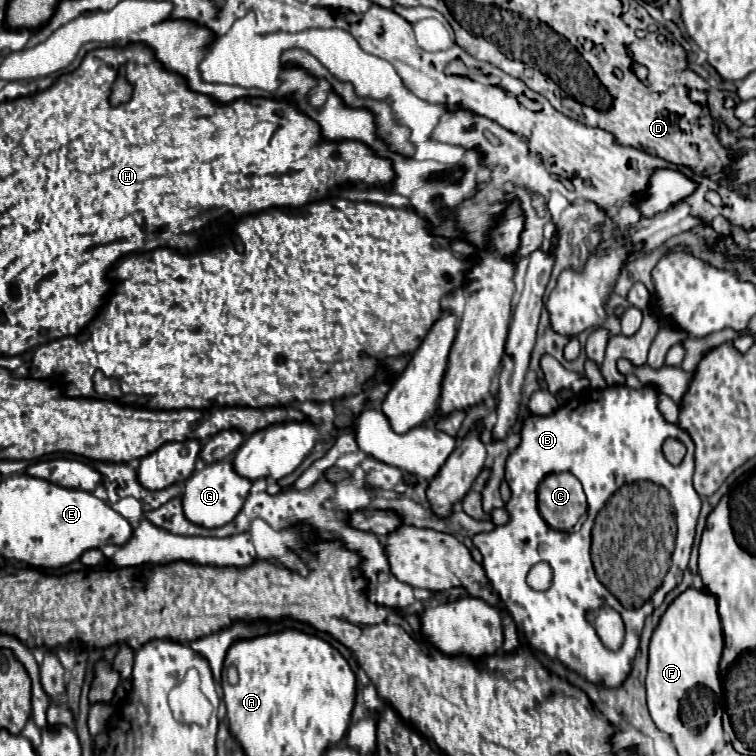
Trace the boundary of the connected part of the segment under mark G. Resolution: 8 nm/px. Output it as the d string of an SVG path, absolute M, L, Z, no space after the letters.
M222 460L222 462L208 464L186 480L184 494L182 494L184 514L192 524L198 524L204 528L218 528L222 524L228 524L240 512L240 508L250 492L250 486L252 486L252 482L248 478L238 476L230 462Z

